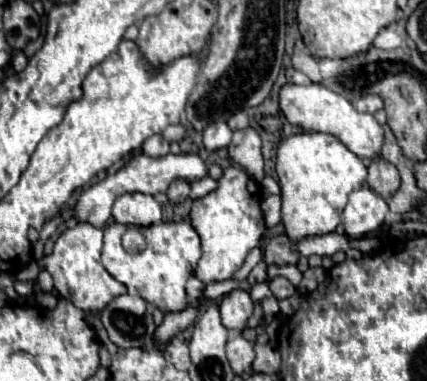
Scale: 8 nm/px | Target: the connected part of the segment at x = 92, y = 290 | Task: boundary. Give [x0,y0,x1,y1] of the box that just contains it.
[38,224,126,312]

